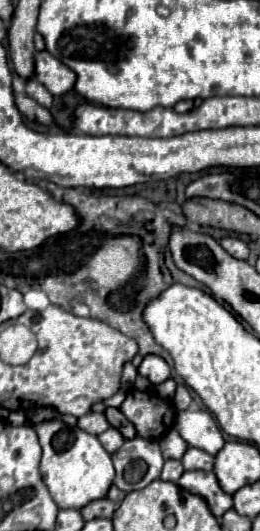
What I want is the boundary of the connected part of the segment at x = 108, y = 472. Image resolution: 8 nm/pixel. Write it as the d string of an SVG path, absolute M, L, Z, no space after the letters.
M49 420L33 426L39 434L39 444L43 448L41 458L41 476L45 486L49 488L55 504L59 508L83 508L85 504L105 498L109 486L113 484L113 462L111 454L101 446L97 436L87 434L85 430L69 428L61 420Z

